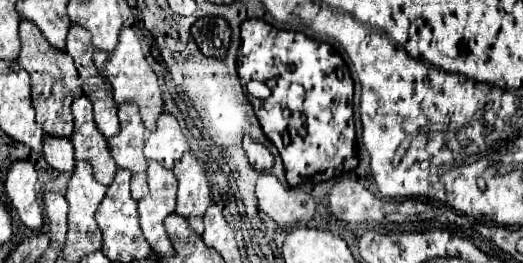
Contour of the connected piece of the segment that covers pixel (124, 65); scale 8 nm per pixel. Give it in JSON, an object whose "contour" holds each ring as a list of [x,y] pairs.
{"contour":[[[124,27],[120,31],[120,39],[114,47],[112,53],[104,53],[104,51],[96,51],[94,53],[94,65],[96,69],[110,81],[112,85],[112,91],[114,91],[114,101],[116,103],[126,103],[126,101],[134,101],[138,103],[140,107],[140,115],[142,115],[142,121],[146,125],[146,129],[154,131],[156,129],[156,119],[158,115],[162,113],[162,107],[164,107],[164,101],[162,101],[162,91],[158,87],[158,79],[156,79],[156,73],[152,71],[152,67],[148,65],[144,53],[142,53],[142,47],[140,47],[140,41],[136,37],[136,33],[128,27]]]}

